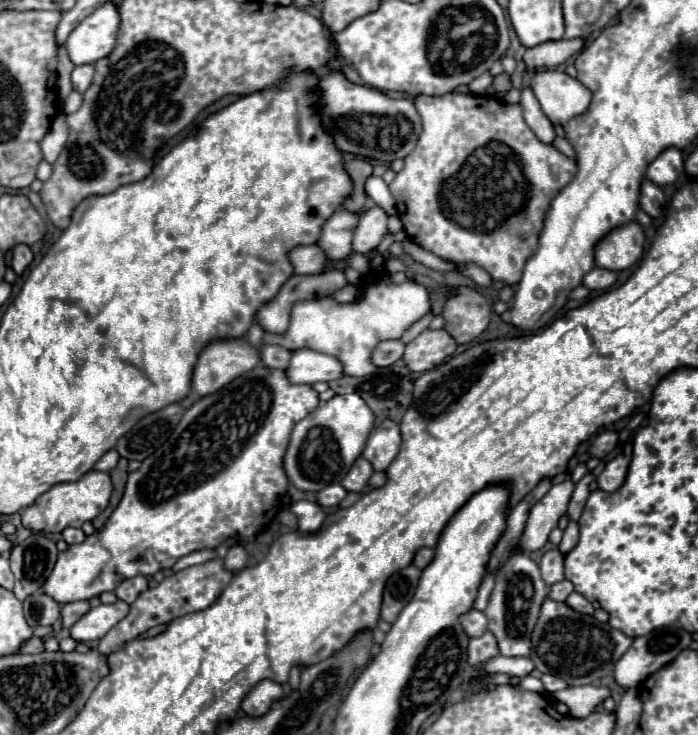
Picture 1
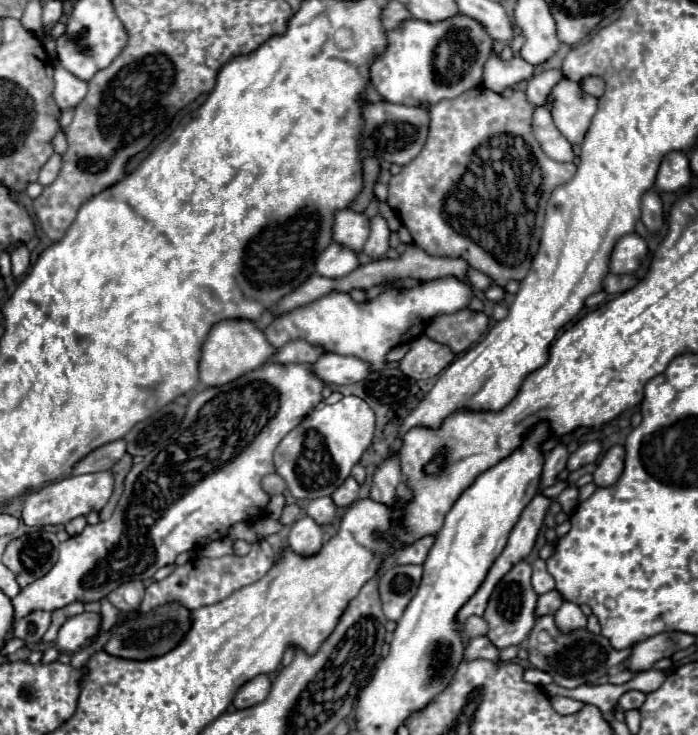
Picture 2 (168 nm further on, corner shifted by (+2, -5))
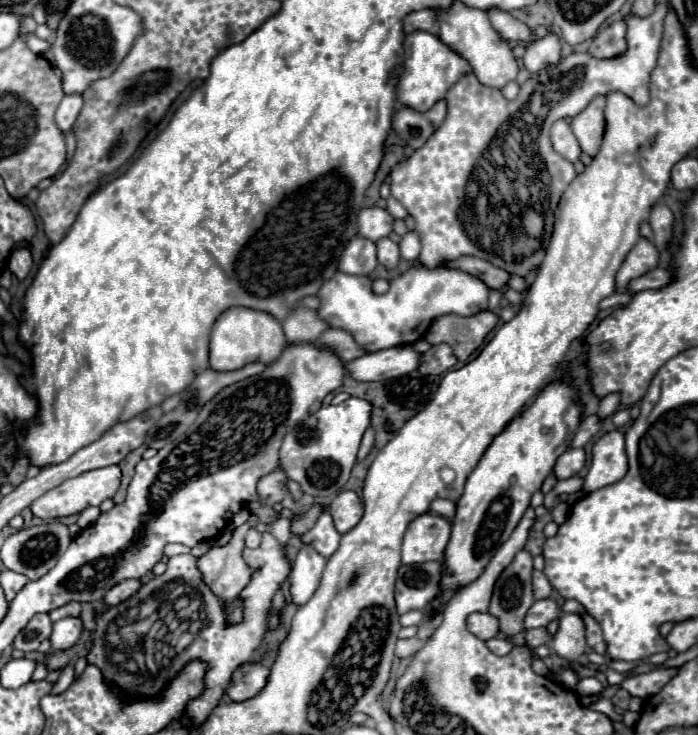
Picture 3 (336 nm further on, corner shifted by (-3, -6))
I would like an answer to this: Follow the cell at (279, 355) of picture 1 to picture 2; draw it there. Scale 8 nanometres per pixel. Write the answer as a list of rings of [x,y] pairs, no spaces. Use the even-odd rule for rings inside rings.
[[[291,341],[279,349],[275,349],[273,353],[273,361],[287,365],[287,363],[303,363],[309,365],[313,361],[319,359],[319,355],[323,355],[321,347],[313,347],[305,341]]]

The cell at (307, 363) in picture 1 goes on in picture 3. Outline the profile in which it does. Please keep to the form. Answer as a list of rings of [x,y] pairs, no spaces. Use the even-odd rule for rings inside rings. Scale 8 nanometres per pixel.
[[[410,344],[386,348],[378,352],[368,352],[348,364],[348,372],[356,380],[372,380],[382,382],[388,378],[404,376],[408,372],[418,370],[422,352],[416,352]]]

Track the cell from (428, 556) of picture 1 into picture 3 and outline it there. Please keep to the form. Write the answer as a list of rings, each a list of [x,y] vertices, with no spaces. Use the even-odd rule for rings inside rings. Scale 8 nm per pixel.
[[[432,512],[414,518],[404,534],[402,564],[442,560],[448,540],[450,520]]]

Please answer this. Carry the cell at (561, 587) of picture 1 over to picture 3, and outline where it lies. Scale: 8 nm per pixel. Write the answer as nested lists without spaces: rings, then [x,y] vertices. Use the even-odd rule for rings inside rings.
[[[552,598],[536,600],[536,602],[532,604],[532,608],[528,610],[528,616],[524,618],[524,628],[530,630],[530,628],[546,626],[548,622],[556,620],[558,616],[560,616],[560,608],[558,608],[558,604],[556,604]]]

